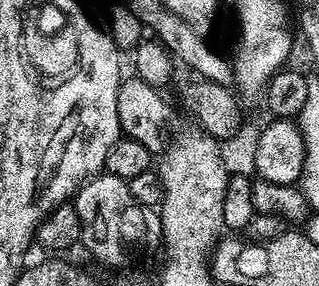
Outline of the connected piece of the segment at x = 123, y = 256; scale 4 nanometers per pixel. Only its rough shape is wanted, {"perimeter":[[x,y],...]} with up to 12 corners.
{"perimeter":[[101,172],[74,204],[94,260],[132,269],[161,252],[160,214]]}

